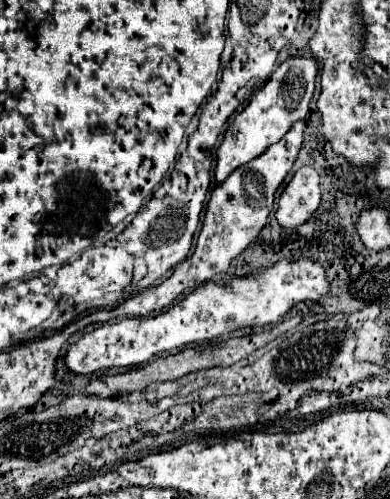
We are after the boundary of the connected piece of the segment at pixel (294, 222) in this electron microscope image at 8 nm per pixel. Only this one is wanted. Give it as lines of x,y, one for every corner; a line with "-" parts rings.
302,167
286,185
278,201
276,219
284,229
296,229
306,223
320,205
320,185
314,167

